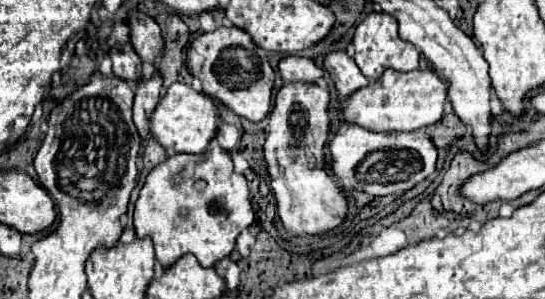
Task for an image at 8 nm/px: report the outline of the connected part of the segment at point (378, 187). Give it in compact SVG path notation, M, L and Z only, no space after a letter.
M348 126L346 134L336 132L330 140L330 168L344 190L360 190L372 196L386 196L386 194L402 194L424 178L428 178L436 170L436 148L424 130L416 132L368 132L360 126Z

